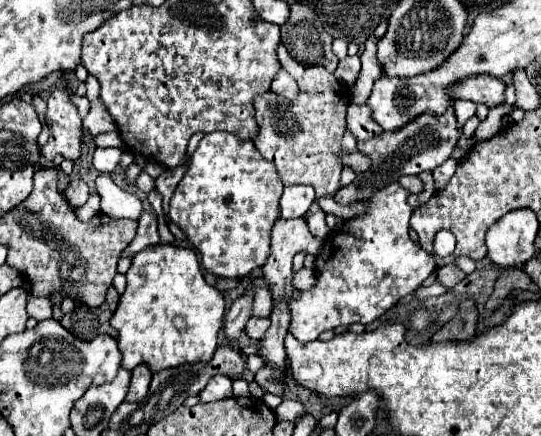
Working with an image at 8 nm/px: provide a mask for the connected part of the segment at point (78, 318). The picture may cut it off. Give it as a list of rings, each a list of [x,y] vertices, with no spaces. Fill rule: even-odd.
[[[110,287],[106,303],[100,307],[86,307],[86,305],[76,305],[76,309],[72,313],[66,313],[60,323],[62,327],[66,327],[74,337],[78,339],[94,339],[96,335],[112,335],[116,337],[116,329],[110,325],[110,317],[114,315],[116,307],[118,307],[118,299],[120,295],[116,293],[114,287]]]

